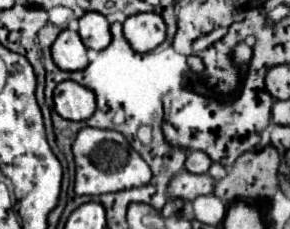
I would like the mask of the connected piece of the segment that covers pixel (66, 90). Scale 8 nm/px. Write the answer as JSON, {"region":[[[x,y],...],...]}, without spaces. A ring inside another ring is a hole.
{"region":[[[65,80],[55,88],[55,110],[67,120],[87,120],[95,112],[95,94],[73,80]]]}

